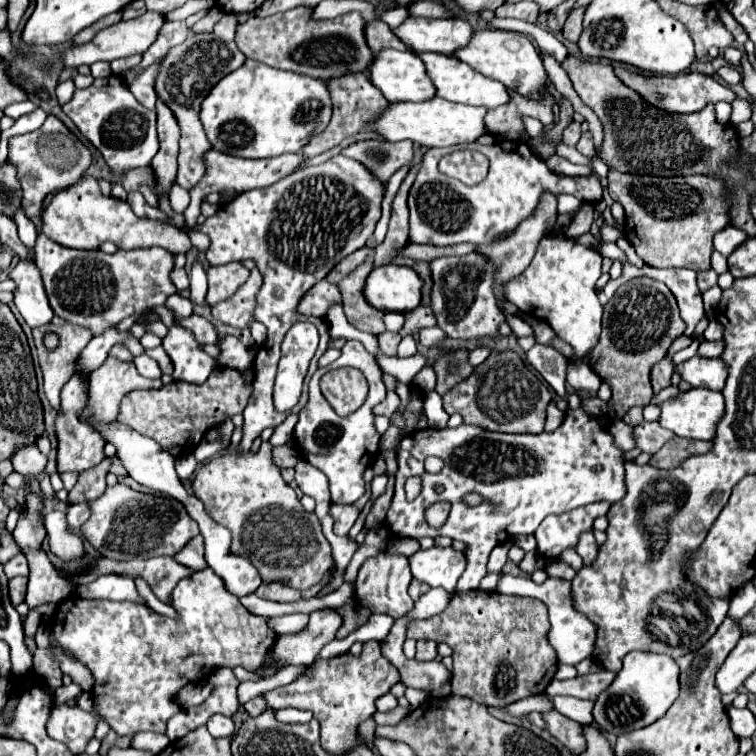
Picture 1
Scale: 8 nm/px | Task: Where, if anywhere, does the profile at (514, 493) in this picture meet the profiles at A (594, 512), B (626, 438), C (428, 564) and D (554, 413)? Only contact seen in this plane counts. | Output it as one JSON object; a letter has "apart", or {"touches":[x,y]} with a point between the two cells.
{"A":{"touches":[571,510]},"B":{"touches":[613,439]},"C":{"touches":[462,572]},"D":{"touches":[558,426]}}

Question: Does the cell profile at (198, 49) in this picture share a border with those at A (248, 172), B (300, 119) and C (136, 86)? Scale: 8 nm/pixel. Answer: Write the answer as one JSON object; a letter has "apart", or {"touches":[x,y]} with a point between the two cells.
{"A":{"touches":[205,170]},"B":{"touches":[204,99]},"C":{"touches":[157,77]}}

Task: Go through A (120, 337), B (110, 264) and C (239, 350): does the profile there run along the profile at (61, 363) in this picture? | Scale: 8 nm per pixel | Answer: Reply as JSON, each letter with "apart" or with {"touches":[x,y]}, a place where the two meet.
{"A":{"touches":[81,351]},"B":{"touches":[81,326]},"C":"apart"}

